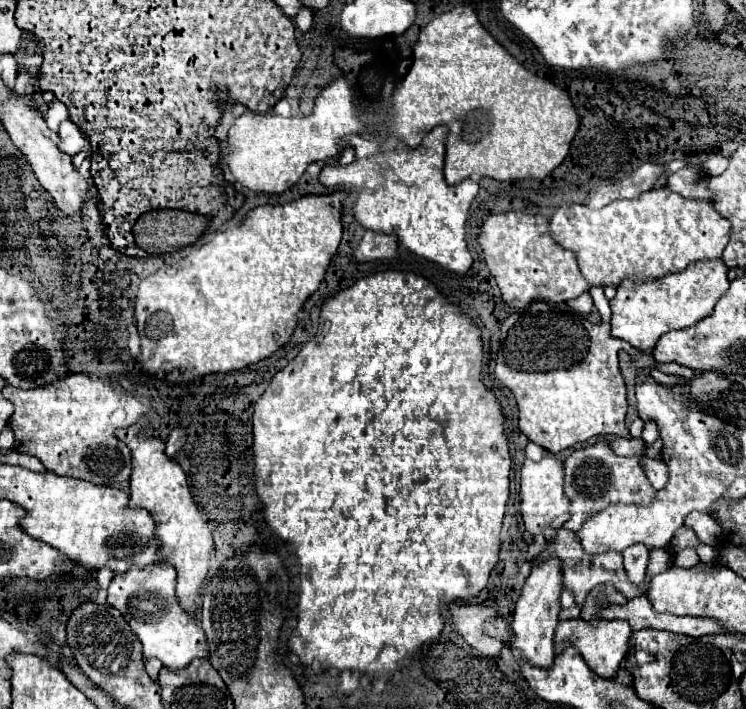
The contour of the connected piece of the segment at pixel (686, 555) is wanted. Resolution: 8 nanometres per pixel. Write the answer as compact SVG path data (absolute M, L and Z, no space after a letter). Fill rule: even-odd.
M684 549L684 551L676 553L676 557L674 557L674 565L676 565L676 567L684 567L684 569L694 567L698 561L700 561L700 559L698 559L698 555L696 555L694 549Z

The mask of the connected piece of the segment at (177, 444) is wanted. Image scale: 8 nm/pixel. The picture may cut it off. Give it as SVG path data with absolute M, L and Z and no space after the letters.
M180 427L172 429L170 435L168 435L168 441L166 441L166 455L172 457L184 443L186 443L186 433L184 433L184 429L180 429Z

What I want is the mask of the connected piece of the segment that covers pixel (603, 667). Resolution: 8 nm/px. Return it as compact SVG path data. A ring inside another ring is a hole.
M572 619L572 621L560 621L558 629L556 629L556 637L554 637L554 647L556 653L562 647L576 647L580 649L582 657L588 661L588 667L594 669L600 677L610 679L614 677L614 673L620 667L620 661L626 657L628 653L628 639L632 635L632 629L626 621L584 621L584 619ZM570 637L576 639L576 643L568 643Z

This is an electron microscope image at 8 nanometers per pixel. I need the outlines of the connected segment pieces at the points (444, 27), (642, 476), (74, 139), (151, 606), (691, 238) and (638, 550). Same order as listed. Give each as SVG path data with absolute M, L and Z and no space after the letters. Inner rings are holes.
M460 5L438 15L420 31L414 47L414 65L402 81L402 87L394 93L388 131L382 139L396 135L408 147L418 147L422 137L436 125L446 125L450 129L444 175L450 185L456 185L472 175L492 177L496 181L548 177L566 159L580 127L580 117L568 91L518 65L518 61L480 25L474 9Z
M598 441L584 449L574 451L564 461L566 471L566 495L570 499L570 521L564 523L564 529L578 531L586 519L594 513L602 511L608 505L624 503L624 505L650 505L654 501L656 489L650 485L644 469L640 467L642 457L620 457L612 451L608 441Z
M66 119L66 121L60 123L58 135L60 135L60 139L62 139L60 149L62 149L64 153L68 153L68 155L76 155L76 153L84 147L84 143L86 143L80 127L78 127L76 123L72 123L70 119Z
M166 563L152 565L132 565L126 573L114 575L108 587L106 603L122 613L132 631L144 645L144 657L156 657L168 669L182 669L192 663L192 659L208 657L206 635L200 621L186 613L176 597L176 569Z
M660 187L596 211L586 205L562 205L550 219L550 235L564 249L576 251L590 285L618 285L626 277L660 279L666 273L684 271L690 263L720 259L730 239L730 223L712 209L710 201L686 199Z
M638 543L634 547L628 547L622 551L622 555L624 555L624 569L630 581L636 585L642 583L642 579L646 577L646 565L648 565L648 555L650 555L646 545Z

